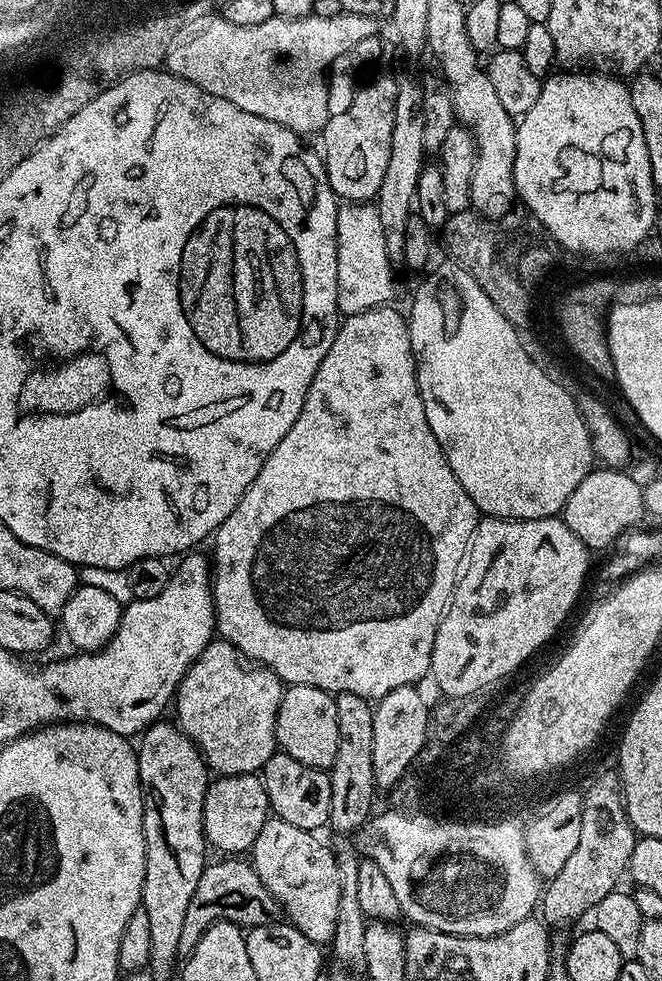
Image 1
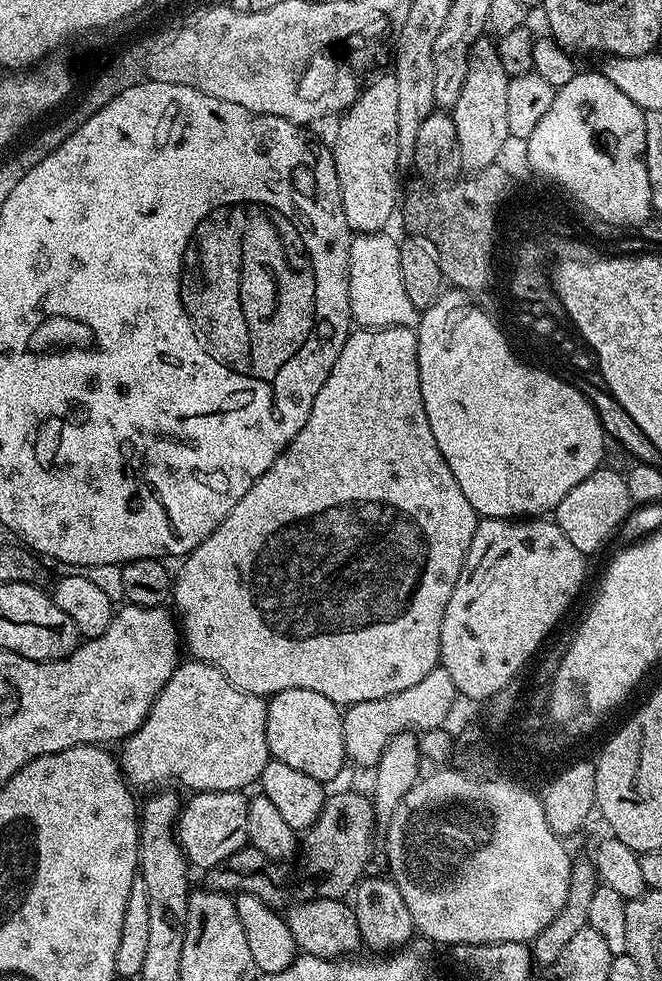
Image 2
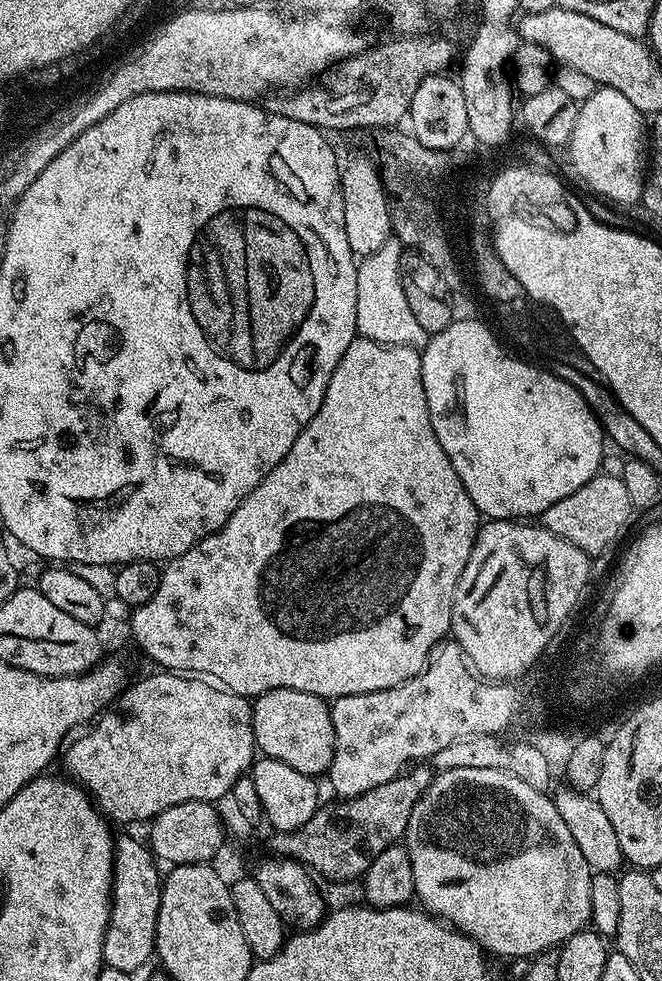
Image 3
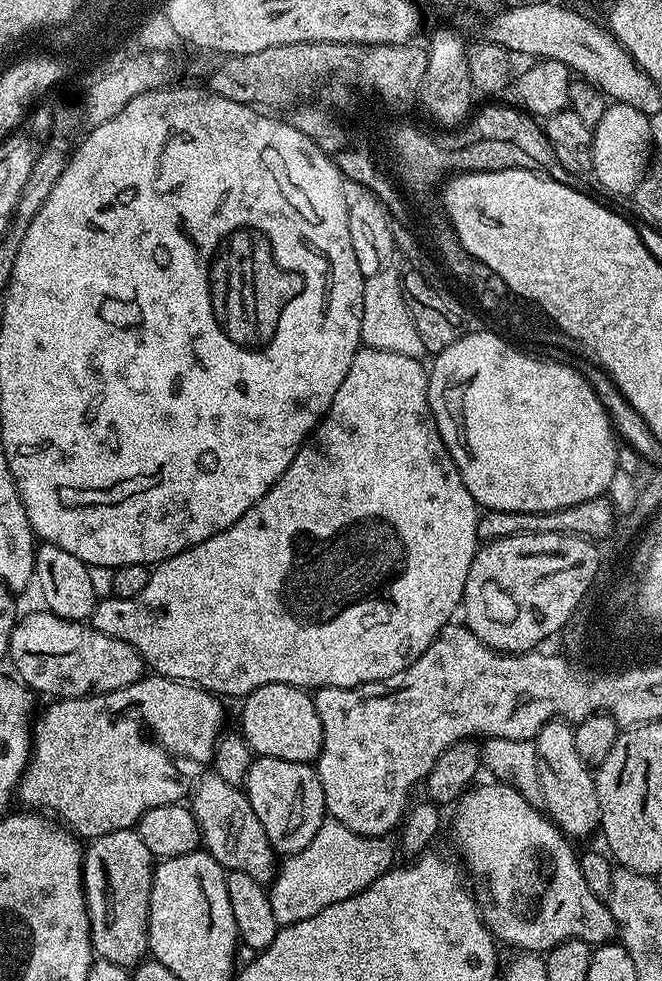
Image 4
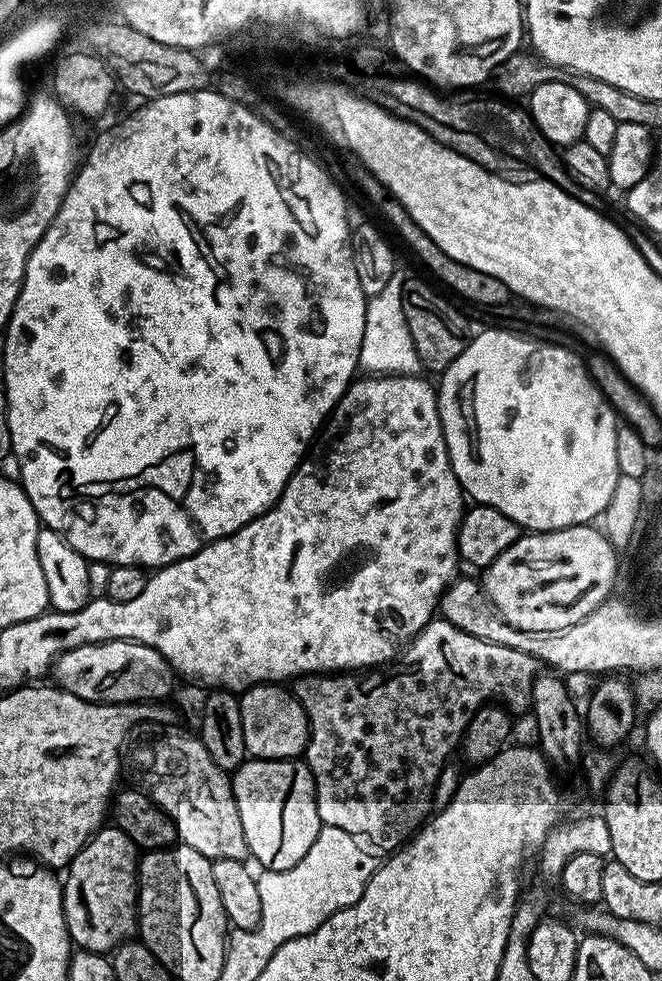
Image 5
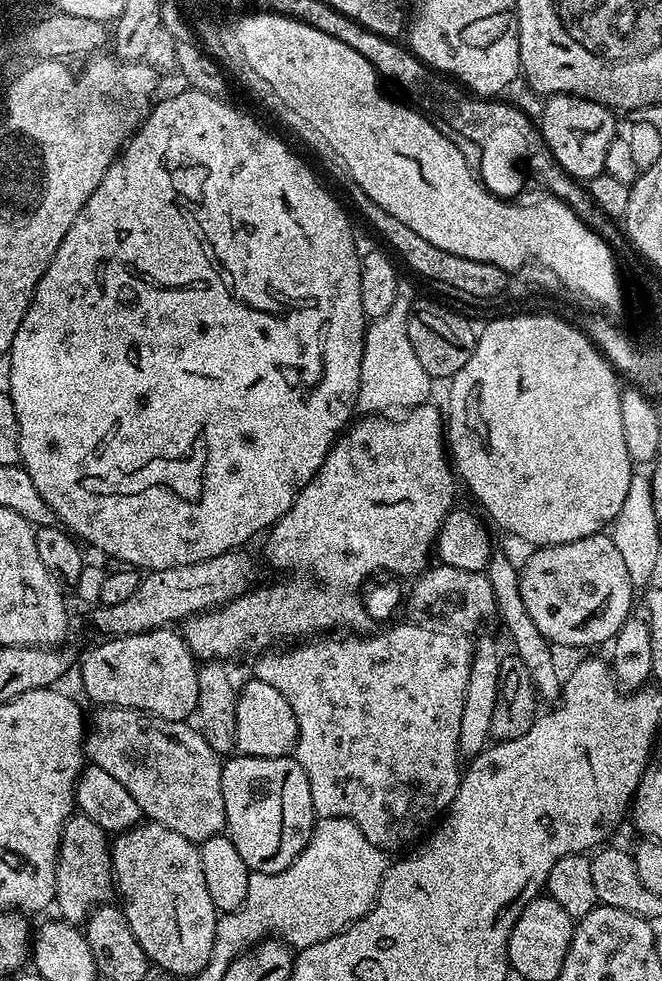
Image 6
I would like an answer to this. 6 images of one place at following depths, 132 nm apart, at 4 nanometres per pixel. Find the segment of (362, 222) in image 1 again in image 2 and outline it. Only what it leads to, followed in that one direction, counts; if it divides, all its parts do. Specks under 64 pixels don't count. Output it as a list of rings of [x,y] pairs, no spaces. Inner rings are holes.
[[[383,231],[361,232],[353,235],[350,246],[350,310],[353,321],[361,328],[411,328],[420,322],[420,312],[410,302],[402,283],[400,245],[384,236]]]

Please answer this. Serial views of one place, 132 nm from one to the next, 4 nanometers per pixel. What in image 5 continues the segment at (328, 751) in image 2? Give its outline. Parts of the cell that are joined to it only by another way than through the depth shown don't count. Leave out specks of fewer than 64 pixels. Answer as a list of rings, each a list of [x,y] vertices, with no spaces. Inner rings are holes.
[[[279,683],[256,684],[239,697],[242,714],[242,738],[246,738],[248,756],[258,760],[295,760],[305,755],[308,747],[308,719],[295,695]]]

